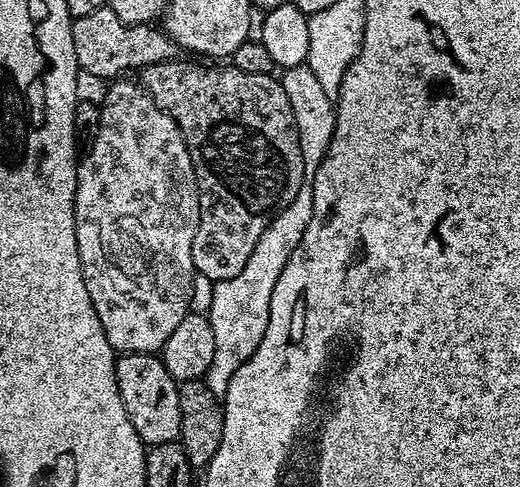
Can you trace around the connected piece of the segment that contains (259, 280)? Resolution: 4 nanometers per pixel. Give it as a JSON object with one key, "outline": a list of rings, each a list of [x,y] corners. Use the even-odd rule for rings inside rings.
{"outline":[[[307,63],[286,68],[283,69],[279,81],[282,90],[286,90],[286,98],[290,98],[290,110],[294,110],[294,122],[298,126],[298,142],[302,146],[305,180],[298,190],[294,202],[290,202],[290,206],[286,206],[286,210],[278,213],[262,234],[262,238],[258,238],[258,242],[254,246],[254,254],[250,254],[250,262],[246,262],[246,266],[242,266],[242,274],[234,274],[234,278],[218,280],[211,285],[212,309],[207,309],[206,315],[212,321],[212,329],[214,330],[214,362],[210,362],[206,383],[214,395],[219,398],[223,397],[226,386],[230,386],[230,378],[234,378],[234,370],[238,370],[238,366],[242,366],[242,362],[246,362],[250,358],[250,354],[254,354],[254,350],[258,350],[258,342],[262,342],[262,338],[266,334],[270,294],[274,294],[274,282],[278,282],[278,277],[282,275],[282,266],[286,266],[290,254],[294,254],[298,242],[302,242],[302,234],[306,234],[306,226],[310,226],[310,214],[314,214],[314,194],[312,193],[311,180],[330,146],[330,138],[334,138],[336,105],[327,96],[326,90],[322,90],[314,70],[310,70]]]}

